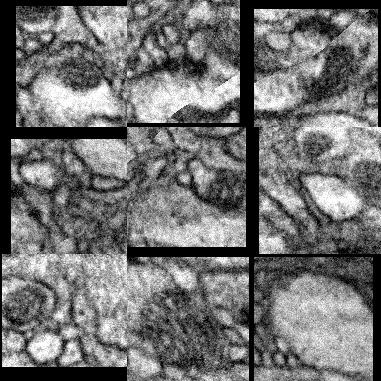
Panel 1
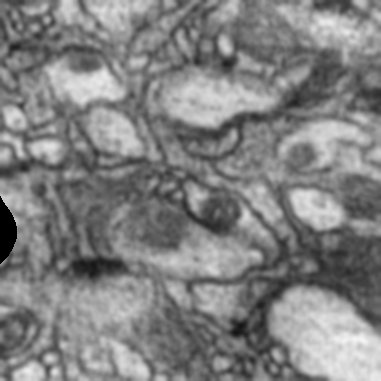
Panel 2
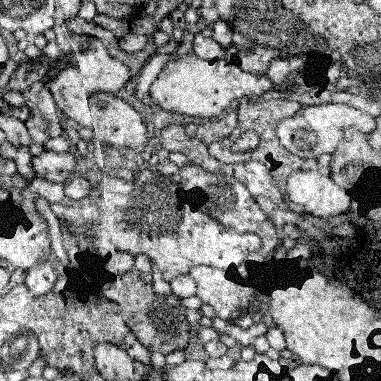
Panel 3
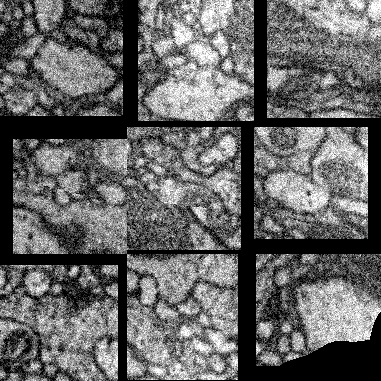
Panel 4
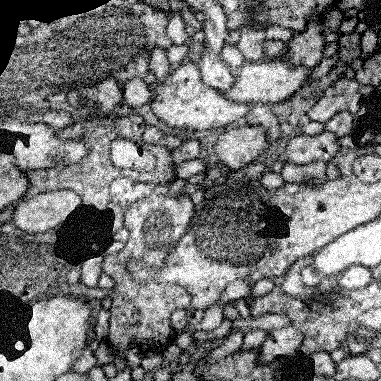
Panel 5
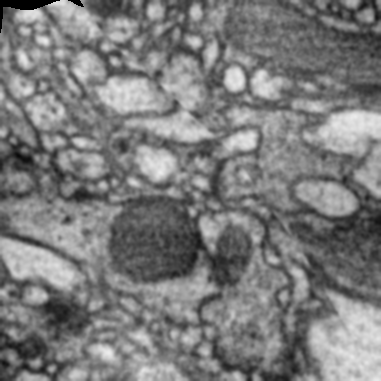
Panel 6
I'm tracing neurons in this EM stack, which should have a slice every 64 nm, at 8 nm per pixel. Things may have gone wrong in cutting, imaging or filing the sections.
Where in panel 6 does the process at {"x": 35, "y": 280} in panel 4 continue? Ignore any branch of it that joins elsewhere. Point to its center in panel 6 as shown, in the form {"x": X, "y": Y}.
{"x": 33, "y": 296}

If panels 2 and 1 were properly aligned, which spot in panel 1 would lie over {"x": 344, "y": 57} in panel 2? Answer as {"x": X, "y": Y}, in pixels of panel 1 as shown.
{"x": 355, "y": 54}

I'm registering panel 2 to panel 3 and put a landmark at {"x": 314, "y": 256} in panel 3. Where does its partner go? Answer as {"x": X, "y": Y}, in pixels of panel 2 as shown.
{"x": 317, "y": 272}

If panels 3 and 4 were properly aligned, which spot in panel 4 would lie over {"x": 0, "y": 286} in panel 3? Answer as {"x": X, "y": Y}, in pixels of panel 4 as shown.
{"x": 1, "y": 283}

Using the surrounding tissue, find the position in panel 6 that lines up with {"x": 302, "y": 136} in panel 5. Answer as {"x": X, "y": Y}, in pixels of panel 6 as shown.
{"x": 88, "y": 150}

